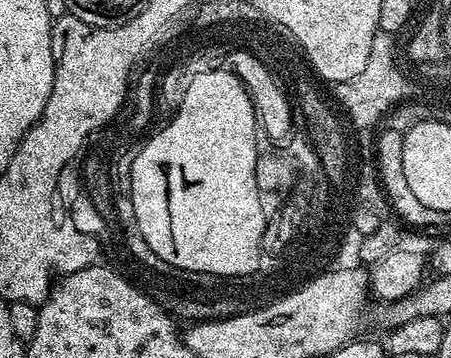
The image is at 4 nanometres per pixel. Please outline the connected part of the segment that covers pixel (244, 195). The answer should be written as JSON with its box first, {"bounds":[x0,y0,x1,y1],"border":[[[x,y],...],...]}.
{"bounds":[129,68,263,274],"border":[[[207,68],[203,72],[188,84],[187,91],[178,99],[179,118],[173,119],[171,123],[168,121],[161,132],[154,133],[134,158],[129,195],[137,224],[141,228],[141,236],[145,236],[146,242],[154,245],[154,255],[163,254],[171,258],[171,262],[179,262],[179,266],[195,266],[195,270],[227,270],[227,274],[235,274],[235,270],[251,270],[251,266],[255,266],[255,242],[259,242],[259,226],[263,226],[263,218],[259,218],[259,198],[255,198],[255,178],[251,178],[251,166],[255,166],[251,159],[255,155],[255,146],[251,146],[251,117],[256,113],[246,88],[231,70]]]}

